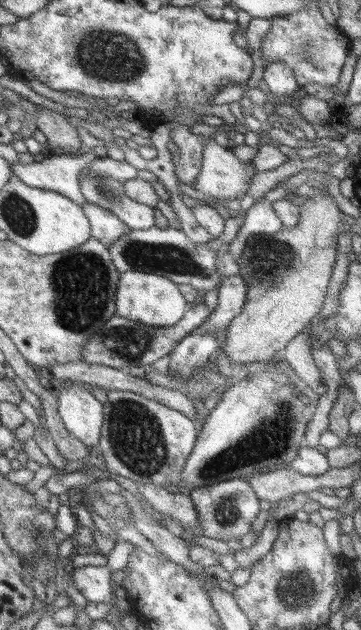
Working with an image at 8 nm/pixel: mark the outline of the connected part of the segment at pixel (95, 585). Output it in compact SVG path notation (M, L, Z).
M87 565L70 569L76 590L89 602L109 603L112 597L111 571L103 566Z

